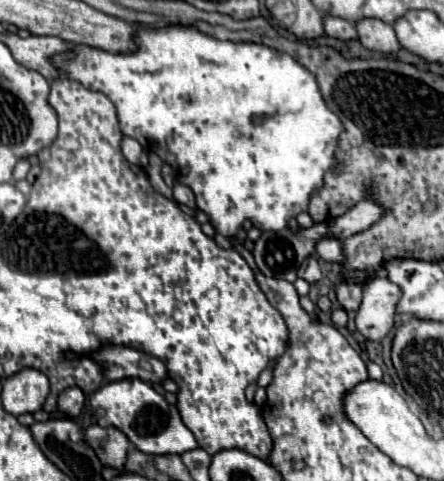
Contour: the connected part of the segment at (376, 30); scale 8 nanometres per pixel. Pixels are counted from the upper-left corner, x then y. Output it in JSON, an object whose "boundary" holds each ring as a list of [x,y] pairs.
{"boundary":[[[360,20],[356,24],[360,44],[372,52],[382,54],[396,54],[400,50],[396,32],[390,24],[384,24],[382,20]]]}

